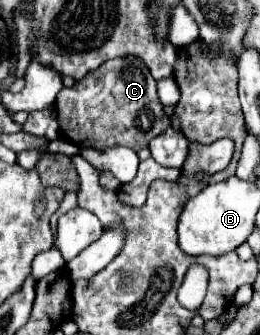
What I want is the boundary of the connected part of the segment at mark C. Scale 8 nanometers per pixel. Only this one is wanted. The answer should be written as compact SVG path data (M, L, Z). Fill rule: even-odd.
M139 57L111 59L87 73L87 77L77 81L71 89L65 87L57 97L57 121L61 137L81 149L97 151L119 145L139 151L167 127L167 115L157 95L157 83Z

